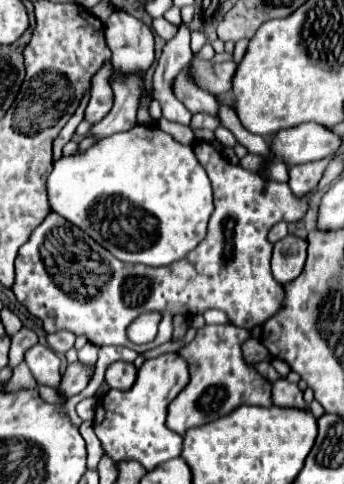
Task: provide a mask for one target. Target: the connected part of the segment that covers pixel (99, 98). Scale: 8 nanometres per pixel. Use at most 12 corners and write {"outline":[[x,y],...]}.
{"outline":[[106,60],[92,78],[84,120],[96,124],[110,112],[108,84],[112,62]]}

